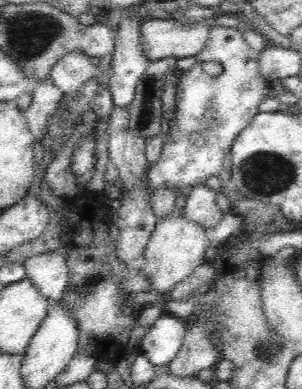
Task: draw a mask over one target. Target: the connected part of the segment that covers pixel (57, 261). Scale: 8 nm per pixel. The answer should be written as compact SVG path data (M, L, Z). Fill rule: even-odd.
M61 252L43 253L29 257L23 264L27 280L43 298L60 301L67 288L69 267L67 256Z

